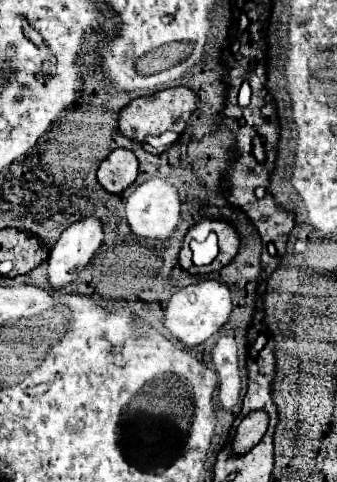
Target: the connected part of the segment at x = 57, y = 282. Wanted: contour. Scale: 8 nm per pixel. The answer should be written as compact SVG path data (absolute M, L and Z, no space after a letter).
M98 216L82 218L66 228L50 252L48 280L52 288L70 284L104 242L104 222Z

